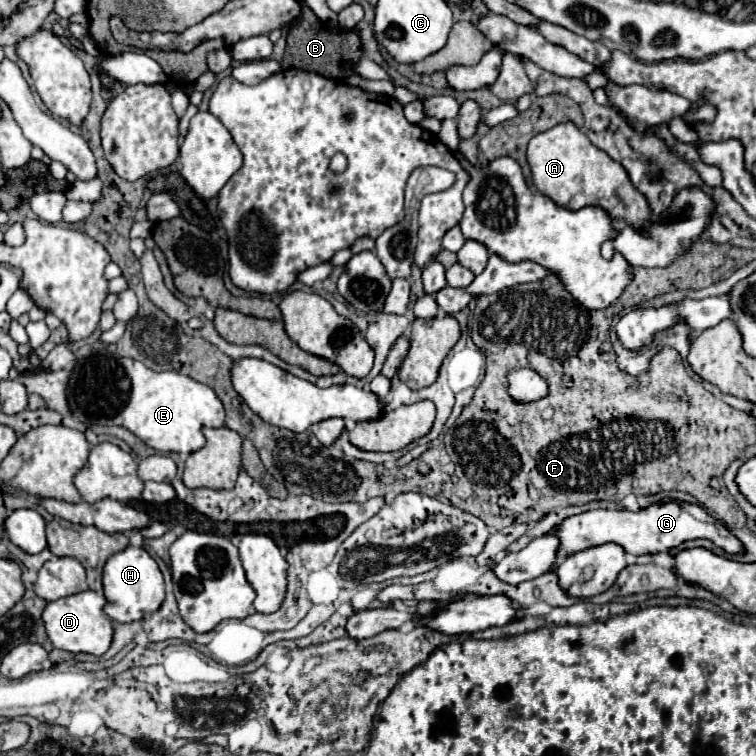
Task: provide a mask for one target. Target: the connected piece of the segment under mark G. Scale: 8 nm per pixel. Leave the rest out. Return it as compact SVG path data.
M663 499L637 513L623 511L623 509L597 509L597 511L579 513L579 515L569 517L553 533L561 537L561 557L567 557L571 553L577 553L589 547L605 545L605 543L617 543L631 555L647 555L647 553L669 551L693 539L709 539L731 555L745 553L745 547L741 545L741 541L721 521L711 517L703 507L695 503L675 501L675 499Z

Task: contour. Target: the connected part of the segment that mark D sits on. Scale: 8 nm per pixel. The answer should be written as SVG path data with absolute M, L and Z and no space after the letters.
M83 591L75 593L57 601L51 601L43 609L43 623L47 637L57 649L71 651L71 653L91 653L91 655L103 655L113 639L113 629L111 629L111 619L103 611L105 607L105 597L95 593L95 591Z

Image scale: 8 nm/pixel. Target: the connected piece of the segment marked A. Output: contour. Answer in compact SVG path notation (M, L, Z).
M571 121L535 135L527 147L527 163L533 175L533 185L557 207L577 211L585 205L601 205L611 217L623 219L629 225L641 227L649 221L649 205L645 197L633 189L623 165L597 149Z

